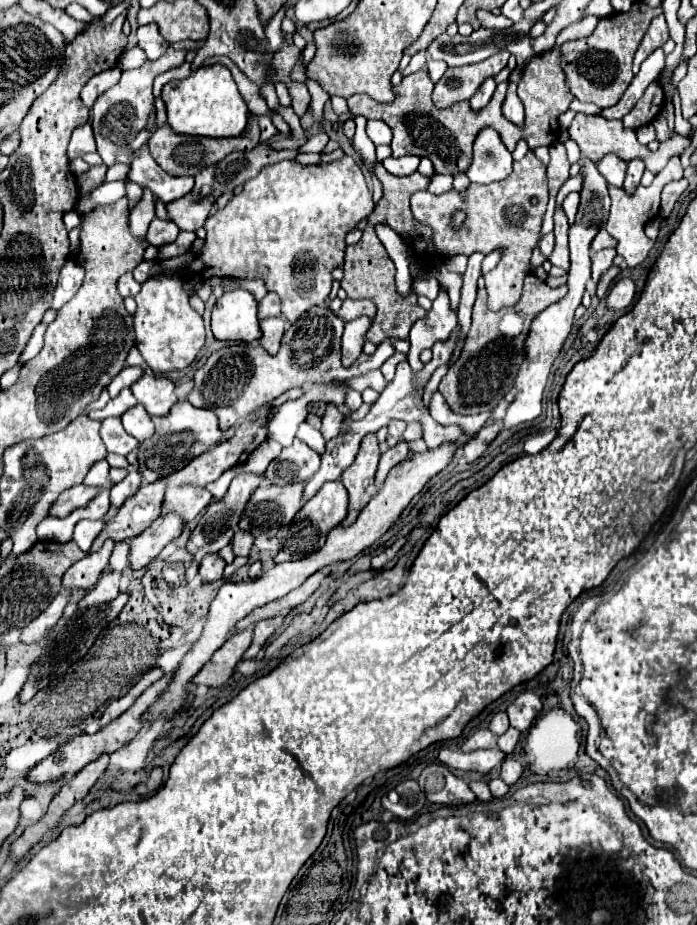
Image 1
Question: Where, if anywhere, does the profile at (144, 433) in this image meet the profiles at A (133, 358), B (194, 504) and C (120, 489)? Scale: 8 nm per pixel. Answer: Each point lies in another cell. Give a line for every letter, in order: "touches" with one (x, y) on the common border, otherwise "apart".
A: apart
B: apart
C: apart

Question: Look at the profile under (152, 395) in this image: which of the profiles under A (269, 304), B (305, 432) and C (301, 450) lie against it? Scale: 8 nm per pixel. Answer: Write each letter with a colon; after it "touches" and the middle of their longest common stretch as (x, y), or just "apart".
A: apart
B: apart
C: apart

